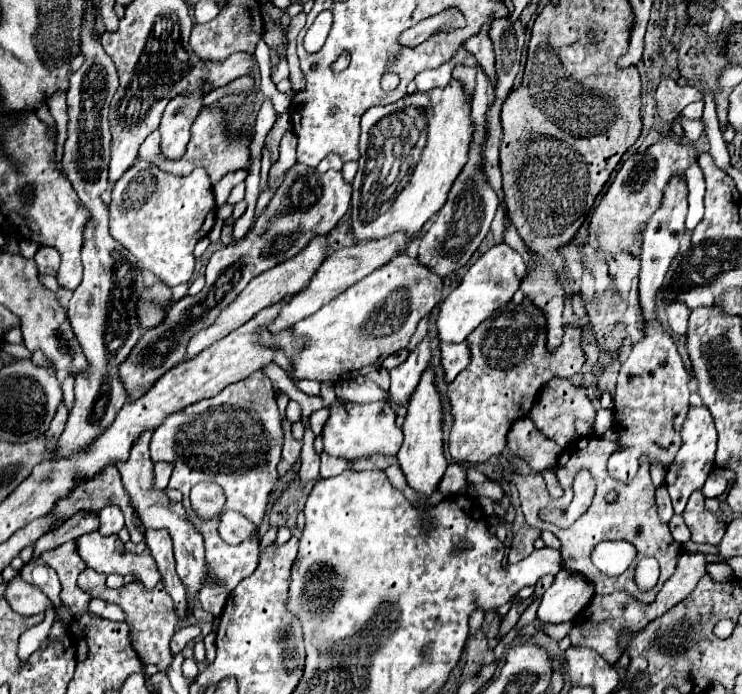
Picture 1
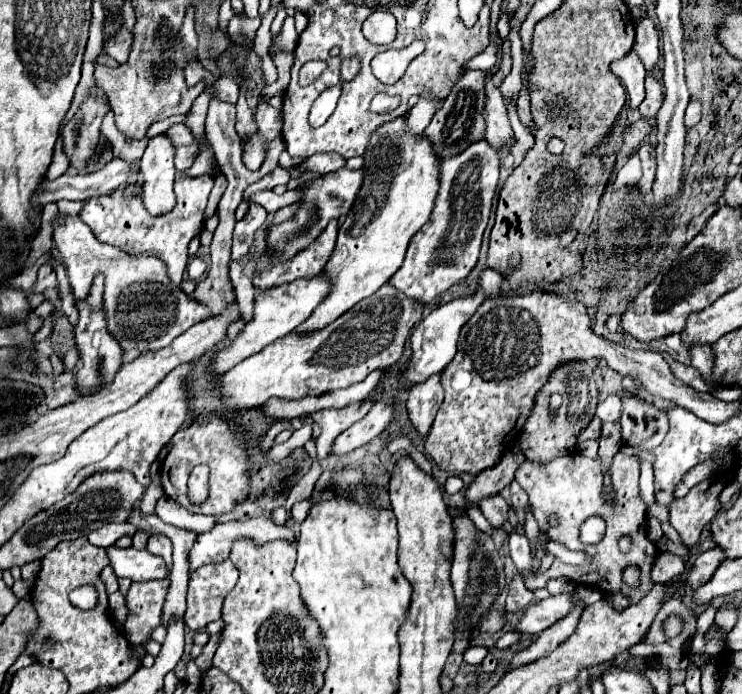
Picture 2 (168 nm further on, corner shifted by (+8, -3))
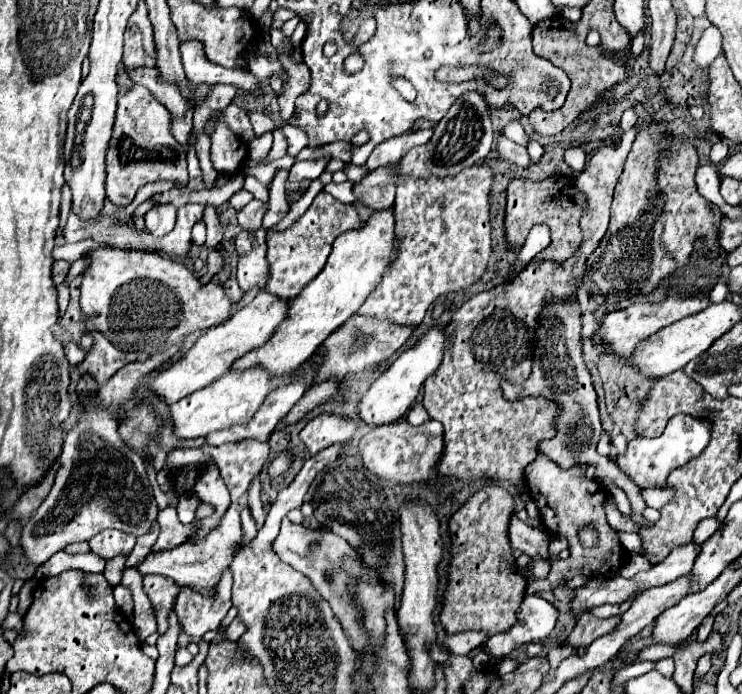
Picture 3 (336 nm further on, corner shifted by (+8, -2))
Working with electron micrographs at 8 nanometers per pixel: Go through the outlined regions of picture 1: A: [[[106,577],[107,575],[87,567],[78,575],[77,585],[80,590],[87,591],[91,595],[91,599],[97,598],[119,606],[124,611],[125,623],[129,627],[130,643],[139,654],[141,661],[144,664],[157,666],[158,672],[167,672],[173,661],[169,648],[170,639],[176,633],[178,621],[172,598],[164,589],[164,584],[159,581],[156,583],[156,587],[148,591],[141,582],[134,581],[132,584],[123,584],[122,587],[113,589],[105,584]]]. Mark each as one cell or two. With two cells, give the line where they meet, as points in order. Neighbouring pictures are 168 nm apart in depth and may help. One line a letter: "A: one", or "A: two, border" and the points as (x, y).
A: one

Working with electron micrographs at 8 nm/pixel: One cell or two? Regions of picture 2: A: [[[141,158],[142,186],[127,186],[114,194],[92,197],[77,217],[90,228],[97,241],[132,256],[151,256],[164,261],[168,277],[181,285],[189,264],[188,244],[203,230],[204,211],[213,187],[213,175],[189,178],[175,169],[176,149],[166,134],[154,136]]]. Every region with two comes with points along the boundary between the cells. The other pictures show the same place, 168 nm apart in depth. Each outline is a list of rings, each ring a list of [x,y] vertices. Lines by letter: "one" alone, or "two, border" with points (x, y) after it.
A: two, border (177, 172), (172, 185), (175, 205), (164, 214), (152, 215), (143, 206), (142, 186)

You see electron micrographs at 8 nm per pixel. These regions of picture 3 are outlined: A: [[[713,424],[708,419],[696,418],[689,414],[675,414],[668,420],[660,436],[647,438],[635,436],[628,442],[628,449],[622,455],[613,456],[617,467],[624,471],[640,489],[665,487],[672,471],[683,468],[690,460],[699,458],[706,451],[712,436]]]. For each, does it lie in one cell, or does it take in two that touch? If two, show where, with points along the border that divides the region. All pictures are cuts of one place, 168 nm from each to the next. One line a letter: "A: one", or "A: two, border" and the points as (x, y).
A: one

